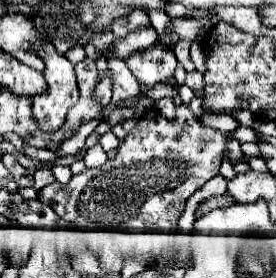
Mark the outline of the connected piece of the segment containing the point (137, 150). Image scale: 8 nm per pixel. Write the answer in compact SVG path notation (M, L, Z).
M187 105L177 107L175 119L165 119L157 111L145 113L133 131L119 145L117 157L107 161L101 169L85 169L73 175L67 185L55 181L37 193L37 199L49 205L63 221L77 229L119 229L119 231L177 231L177 221L185 209L187 199L201 189L209 179L219 173L219 165L225 155L231 153L231 163L243 161L241 143L215 129L207 129L199 119L187 109Z

